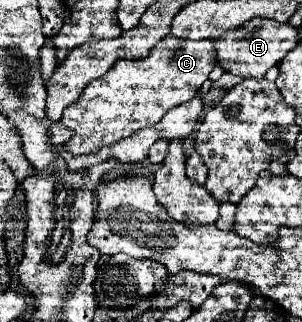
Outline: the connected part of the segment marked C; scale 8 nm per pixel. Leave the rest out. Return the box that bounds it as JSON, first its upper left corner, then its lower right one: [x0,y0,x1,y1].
[61,35,217,155]

